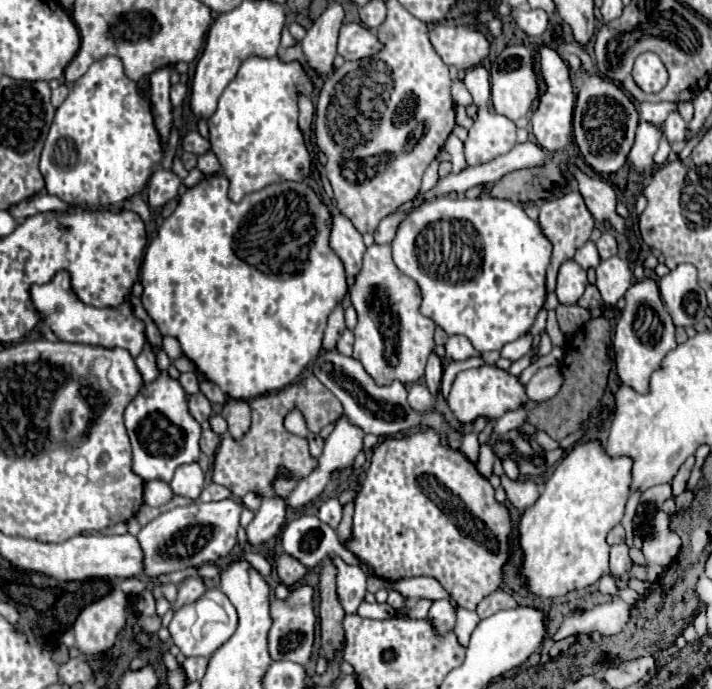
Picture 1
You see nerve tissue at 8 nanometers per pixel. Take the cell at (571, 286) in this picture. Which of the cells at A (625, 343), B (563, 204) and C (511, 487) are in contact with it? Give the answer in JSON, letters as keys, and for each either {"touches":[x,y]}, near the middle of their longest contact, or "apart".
{"A":"apart","B":{"touches":[558,270]},"C":"apart"}

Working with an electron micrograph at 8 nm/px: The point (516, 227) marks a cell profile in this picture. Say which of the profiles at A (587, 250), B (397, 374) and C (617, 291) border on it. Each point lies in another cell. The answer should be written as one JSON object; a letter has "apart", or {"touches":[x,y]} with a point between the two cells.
{"A":"apart","B":{"touches":[415,282]},"C":"apart"}

